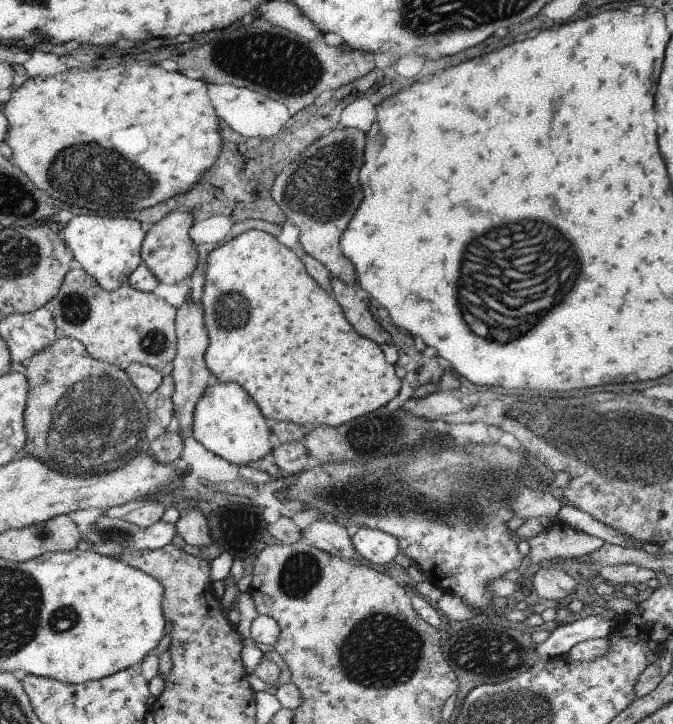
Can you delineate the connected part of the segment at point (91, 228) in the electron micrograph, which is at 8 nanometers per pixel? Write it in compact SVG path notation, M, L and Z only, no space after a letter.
M71 216L65 220L63 242L73 254L73 260L95 278L99 288L113 292L119 286L129 282L129 276L143 264L141 260L141 244L145 238L143 226L137 220L125 216Z

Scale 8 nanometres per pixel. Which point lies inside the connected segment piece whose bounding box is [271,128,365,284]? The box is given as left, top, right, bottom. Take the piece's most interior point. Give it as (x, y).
(318, 191)

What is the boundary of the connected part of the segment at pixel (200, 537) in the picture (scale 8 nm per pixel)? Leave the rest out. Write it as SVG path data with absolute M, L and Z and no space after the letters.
M193 506L179 508L179 514L181 516L179 516L175 528L177 528L177 534L183 538L183 542L197 546L197 548L207 548L211 544L207 518L201 512L193 510Z

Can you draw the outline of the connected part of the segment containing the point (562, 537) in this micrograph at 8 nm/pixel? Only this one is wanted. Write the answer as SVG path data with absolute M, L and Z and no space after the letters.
M553 526L549 534L539 534L535 538L529 538L529 558L533 566L537 568L537 562L541 560L569 560L569 558L581 558L585 554L597 552L605 542L597 540L595 536L577 532L567 526Z

